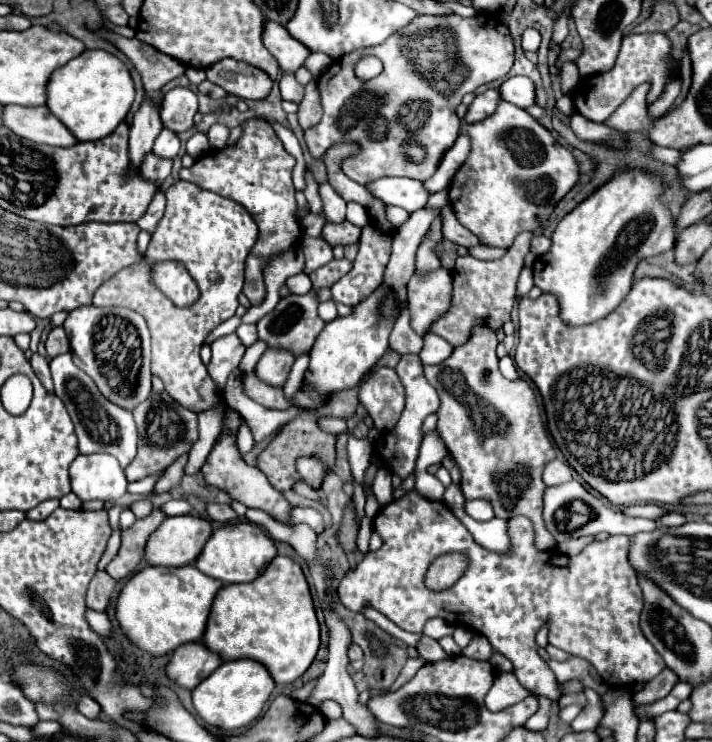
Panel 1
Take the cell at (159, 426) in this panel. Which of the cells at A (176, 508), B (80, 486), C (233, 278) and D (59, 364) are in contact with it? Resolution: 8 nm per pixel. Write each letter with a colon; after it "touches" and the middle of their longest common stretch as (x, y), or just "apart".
A: apart
B: touches (125, 475)
C: touches (179, 402)
D: touches (137, 437)

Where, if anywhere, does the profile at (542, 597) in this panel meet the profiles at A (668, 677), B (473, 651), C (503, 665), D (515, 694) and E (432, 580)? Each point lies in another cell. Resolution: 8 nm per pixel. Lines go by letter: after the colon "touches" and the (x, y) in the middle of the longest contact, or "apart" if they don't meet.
A: touches (655, 676)
B: touches (487, 640)
C: touches (506, 657)
D: touches (521, 683)
E: touches (453, 583)

